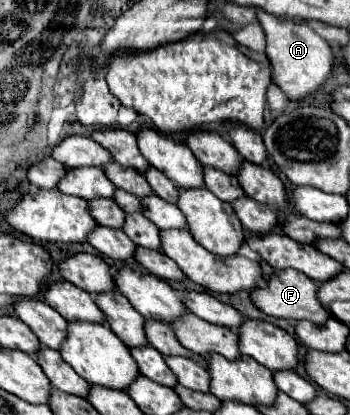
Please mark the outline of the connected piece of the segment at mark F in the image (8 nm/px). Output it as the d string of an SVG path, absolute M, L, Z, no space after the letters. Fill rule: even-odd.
M276 270L270 278L268 284L264 288L252 288L250 290L250 298L252 304L256 308L262 308L264 314L274 316L274 318L286 318L286 320L310 320L314 324L324 324L328 320L328 312L324 310L324 306L316 300L316 284L302 272L298 270Z

